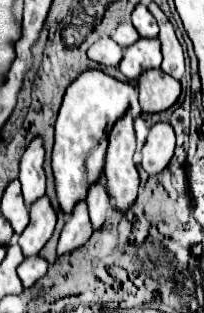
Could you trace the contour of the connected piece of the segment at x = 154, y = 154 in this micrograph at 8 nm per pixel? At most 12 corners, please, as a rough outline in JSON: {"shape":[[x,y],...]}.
{"shape":[[169,122],[149,130],[143,170],[161,172],[175,150]]}

